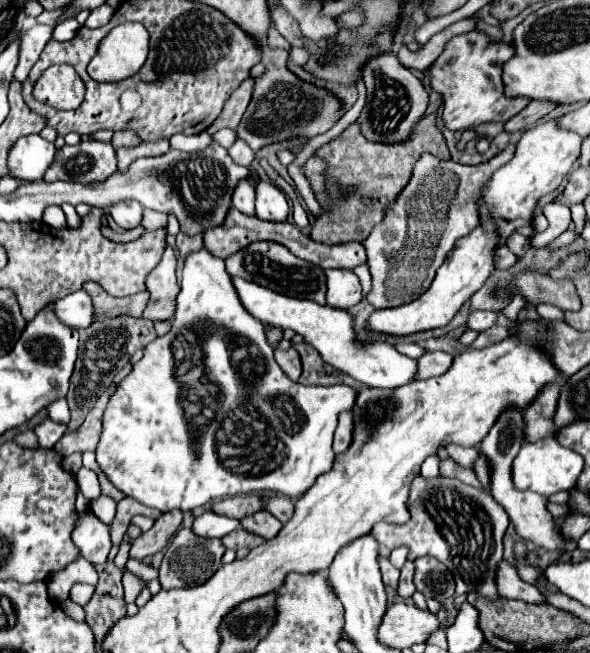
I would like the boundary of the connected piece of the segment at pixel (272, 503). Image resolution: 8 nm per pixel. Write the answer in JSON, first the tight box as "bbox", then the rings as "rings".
{"bbox":[264,498,294,524],"rings":[[[266,498],[266,506],[264,506],[268,512],[272,512],[282,524],[286,524],[292,514],[294,514],[294,504],[286,498]]]}

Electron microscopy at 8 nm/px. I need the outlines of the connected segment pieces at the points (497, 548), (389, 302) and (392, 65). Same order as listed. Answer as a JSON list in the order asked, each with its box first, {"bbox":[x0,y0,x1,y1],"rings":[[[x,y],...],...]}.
[{"bbox":[372,474,508,598],"rings":[[[418,474],[410,486],[408,510],[410,520],[406,524],[378,522],[372,528],[372,536],[388,550],[406,546],[408,560],[420,556],[438,558],[452,572],[456,594],[476,590],[486,598],[498,598],[494,574],[502,560],[502,536],[508,528],[508,514],[488,492],[456,478],[422,478]]]},{"bbox":[362,144,516,308],"rings":[[[508,144],[492,160],[478,166],[464,166],[452,160],[438,160],[422,154],[412,168],[412,176],[396,200],[384,210],[384,220],[374,226],[362,242],[372,274],[368,302],[374,308],[392,308],[416,300],[424,294],[458,238],[470,234],[480,222],[480,194],[488,178],[512,160],[516,146]]]},{"bbox":[358,52,428,142],"rings":[[[382,52],[362,66],[362,78],[368,88],[366,108],[358,120],[362,134],[372,142],[402,142],[412,132],[412,126],[428,108],[428,92],[422,82],[400,64],[394,52]]]}]

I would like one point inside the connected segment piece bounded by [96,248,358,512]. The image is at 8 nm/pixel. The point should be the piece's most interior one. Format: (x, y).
(155, 447)

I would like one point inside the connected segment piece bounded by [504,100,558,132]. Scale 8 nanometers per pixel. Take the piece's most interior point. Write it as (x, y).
(538, 109)

